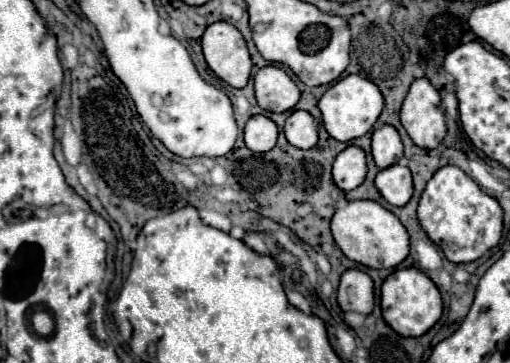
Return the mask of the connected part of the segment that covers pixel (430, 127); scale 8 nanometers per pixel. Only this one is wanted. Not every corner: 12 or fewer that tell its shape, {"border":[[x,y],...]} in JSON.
{"border":[[411,84],[399,116],[419,148],[447,134],[439,92]]}

